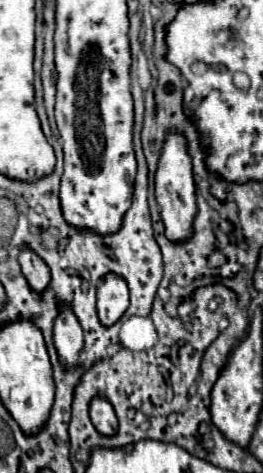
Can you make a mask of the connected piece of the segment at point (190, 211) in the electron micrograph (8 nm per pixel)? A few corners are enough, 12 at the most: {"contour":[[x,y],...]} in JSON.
{"contour":[[165,137],[155,195],[169,241],[191,235],[197,213],[191,155]]}

